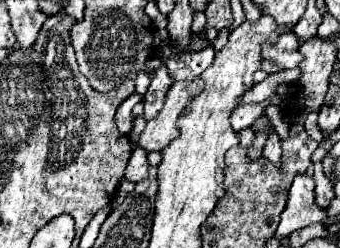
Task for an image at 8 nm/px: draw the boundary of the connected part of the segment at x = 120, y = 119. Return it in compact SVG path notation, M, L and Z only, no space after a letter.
M131 95L127 101L123 101L121 105L119 105L119 109L117 109L117 115L115 115L115 125L117 125L117 129L123 133L123 135L129 135L129 131L131 131L131 127L133 127L133 117L131 117L131 109L137 105L141 101L141 97L139 95Z

